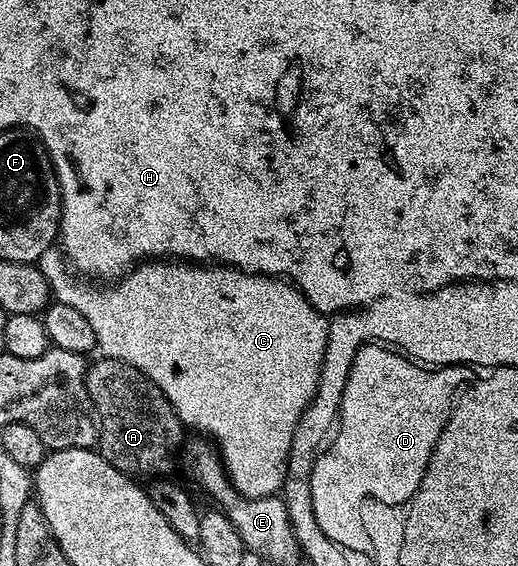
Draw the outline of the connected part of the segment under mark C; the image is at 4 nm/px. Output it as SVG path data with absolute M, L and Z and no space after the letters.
M52 248L43 253L38 260L38 268L51 286L54 301L69 304L69 308L77 308L85 320L93 328L95 345L98 353L105 358L123 361L132 365L149 378L161 390L169 404L177 412L184 427L195 429L213 439L222 459L231 483L247 498L269 498L278 495L283 489L283 481L287 475L287 457L293 440L293 428L297 428L297 420L305 412L305 408L313 400L317 392L318 377L321 376L321 364L325 360L325 344L327 343L328 315L318 314L309 304L309 300L299 291L298 286L269 274L249 274L245 270L236 270L233 266L222 264L196 264L190 260L144 260L134 267L126 276L114 284L107 284L104 290L94 290L91 286L79 286L80 279L69 269L69 263L59 248Z

